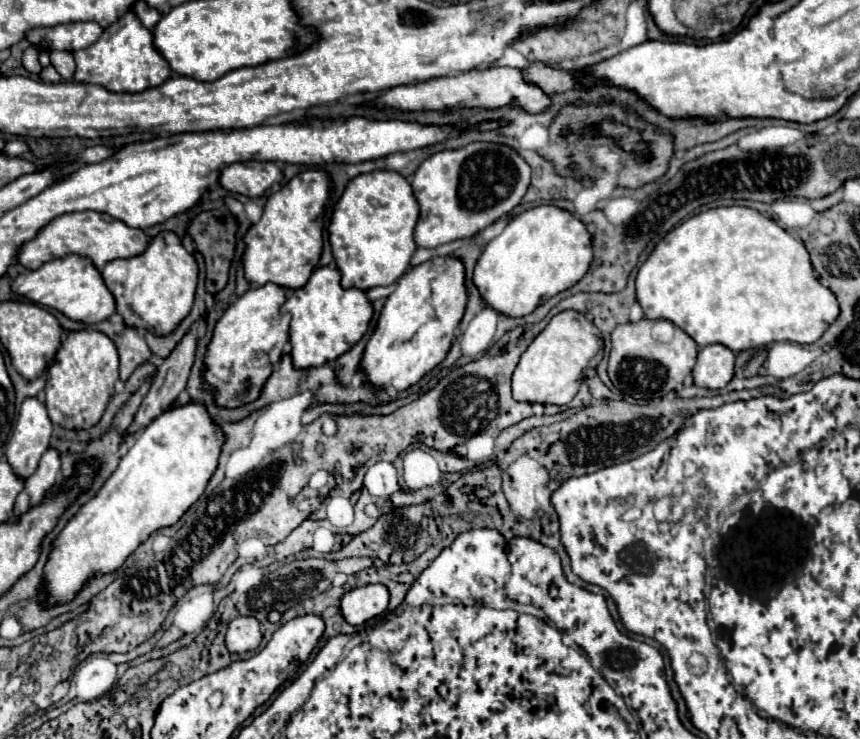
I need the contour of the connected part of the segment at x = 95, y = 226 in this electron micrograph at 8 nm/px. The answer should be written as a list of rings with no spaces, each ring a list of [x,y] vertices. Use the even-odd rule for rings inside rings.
[[[74,212],[74,214],[62,214],[62,216],[54,218],[50,224],[46,224],[44,228],[40,228],[36,238],[32,238],[20,246],[16,258],[28,270],[36,270],[48,260],[62,258],[68,254],[78,254],[78,256],[92,258],[96,268],[102,268],[110,260],[136,256],[140,252],[144,252],[146,246],[148,246],[148,236],[138,228],[130,228],[124,222],[120,222],[108,214]]]

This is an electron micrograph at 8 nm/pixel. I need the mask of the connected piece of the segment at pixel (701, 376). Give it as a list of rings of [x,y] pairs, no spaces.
[[[722,344],[700,348],[694,366],[694,384],[708,390],[724,388],[734,376],[734,352]]]

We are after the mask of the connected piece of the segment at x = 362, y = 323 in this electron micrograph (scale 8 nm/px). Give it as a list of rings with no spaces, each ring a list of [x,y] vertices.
[[[320,266],[312,272],[306,286],[288,292],[284,308],[290,312],[290,344],[296,368],[322,366],[348,352],[368,330],[372,320],[372,302],[364,290],[342,288],[340,270]]]

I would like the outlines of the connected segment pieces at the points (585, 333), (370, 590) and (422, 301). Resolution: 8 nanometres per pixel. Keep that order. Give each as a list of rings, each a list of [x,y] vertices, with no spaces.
[[[564,310],[556,316],[552,316],[548,326],[530,342],[526,352],[520,356],[520,362],[512,374],[512,396],[514,396],[514,400],[538,402],[538,404],[556,404],[556,406],[568,404],[578,392],[578,386],[584,378],[586,366],[592,362],[594,356],[596,356],[596,360],[600,358],[602,348],[604,348],[604,342],[602,342],[600,330],[584,314],[580,314],[576,310]]]
[[[382,584],[358,586],[340,598],[340,612],[348,624],[364,624],[382,614],[388,606],[390,594]]]
[[[452,256],[430,258],[412,266],[398,280],[396,290],[388,296],[382,308],[376,330],[368,340],[360,362],[370,384],[378,388],[394,386],[396,390],[406,390],[446,358],[468,304],[464,282],[464,262]]]

